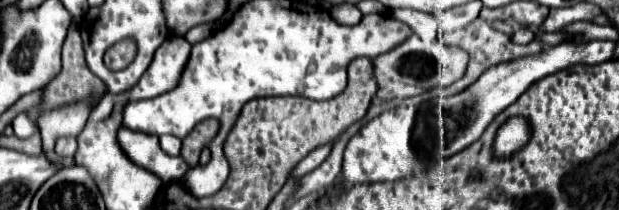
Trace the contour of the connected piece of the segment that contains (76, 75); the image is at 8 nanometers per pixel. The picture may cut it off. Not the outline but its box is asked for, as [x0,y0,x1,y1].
[25,24,107,124]

